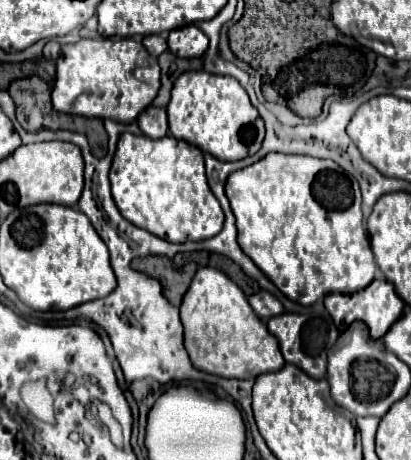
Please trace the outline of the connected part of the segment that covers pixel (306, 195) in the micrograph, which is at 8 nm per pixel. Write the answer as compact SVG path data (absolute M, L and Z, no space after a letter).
M269 153L263 159L259 159L257 163L249 165L249 167L243 167L243 169L235 171L233 175L229 175L229 179L227 179L227 197L231 201L233 215L237 219L237 231L239 231L241 249L275 283L275 287L279 287L279 291L285 297L289 297L291 301L301 303L301 305L313 305L317 299L323 299L329 293L357 293L357 291L365 289L365 285L369 285L373 281L373 277L375 277L375 255L371 251L371 245L369 245L369 239L367 239L367 231L363 229L361 193L357 189L355 179L347 177L337 163L333 163L329 159L315 159L315 157L305 157L305 155Z

